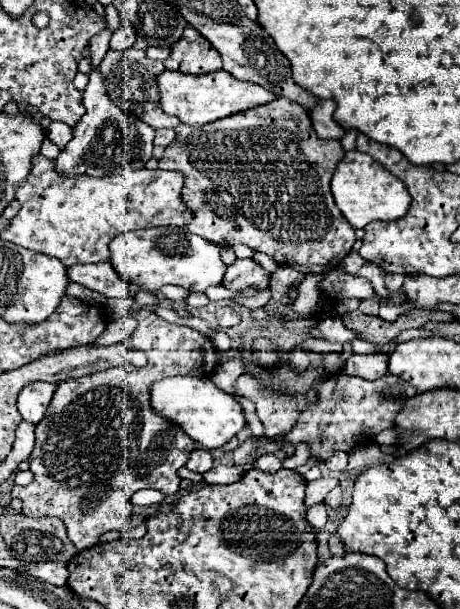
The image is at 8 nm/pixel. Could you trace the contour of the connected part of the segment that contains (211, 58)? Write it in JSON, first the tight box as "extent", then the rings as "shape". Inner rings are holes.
{"extent":[164,26,222,74],"shape":[[[188,26],[178,44],[172,46],[168,60],[164,62],[168,70],[184,74],[208,74],[222,68],[222,56],[198,30]]]}

